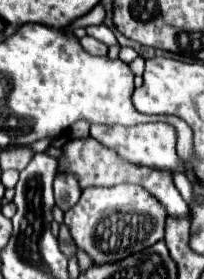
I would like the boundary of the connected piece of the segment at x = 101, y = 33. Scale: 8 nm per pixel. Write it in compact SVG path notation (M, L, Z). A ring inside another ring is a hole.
M98 24L98 26L88 26L86 28L86 32L88 32L88 36L92 36L92 38L96 38L96 40L100 40L100 42L104 42L104 44L116 44L116 38L114 38L114 34L112 34L112 30L106 26L106 24Z

